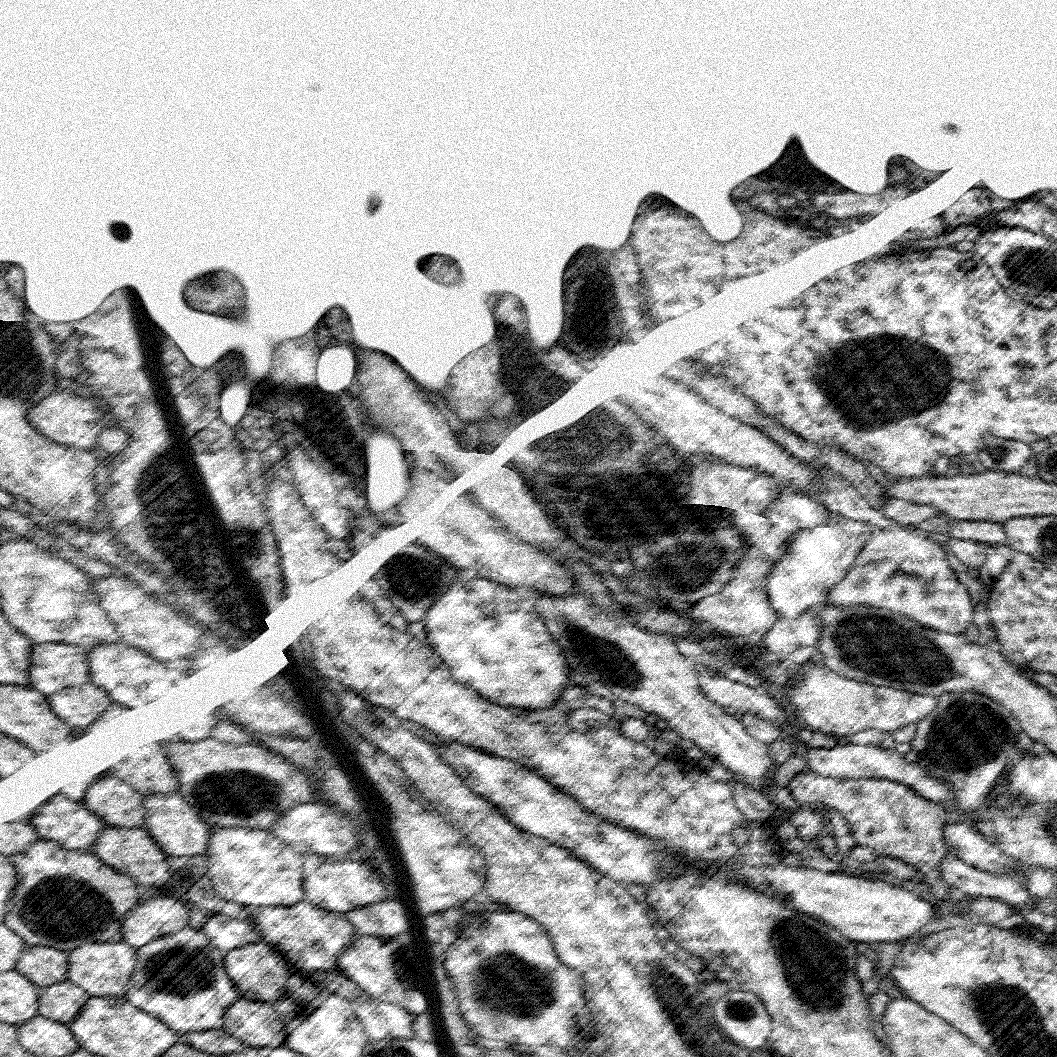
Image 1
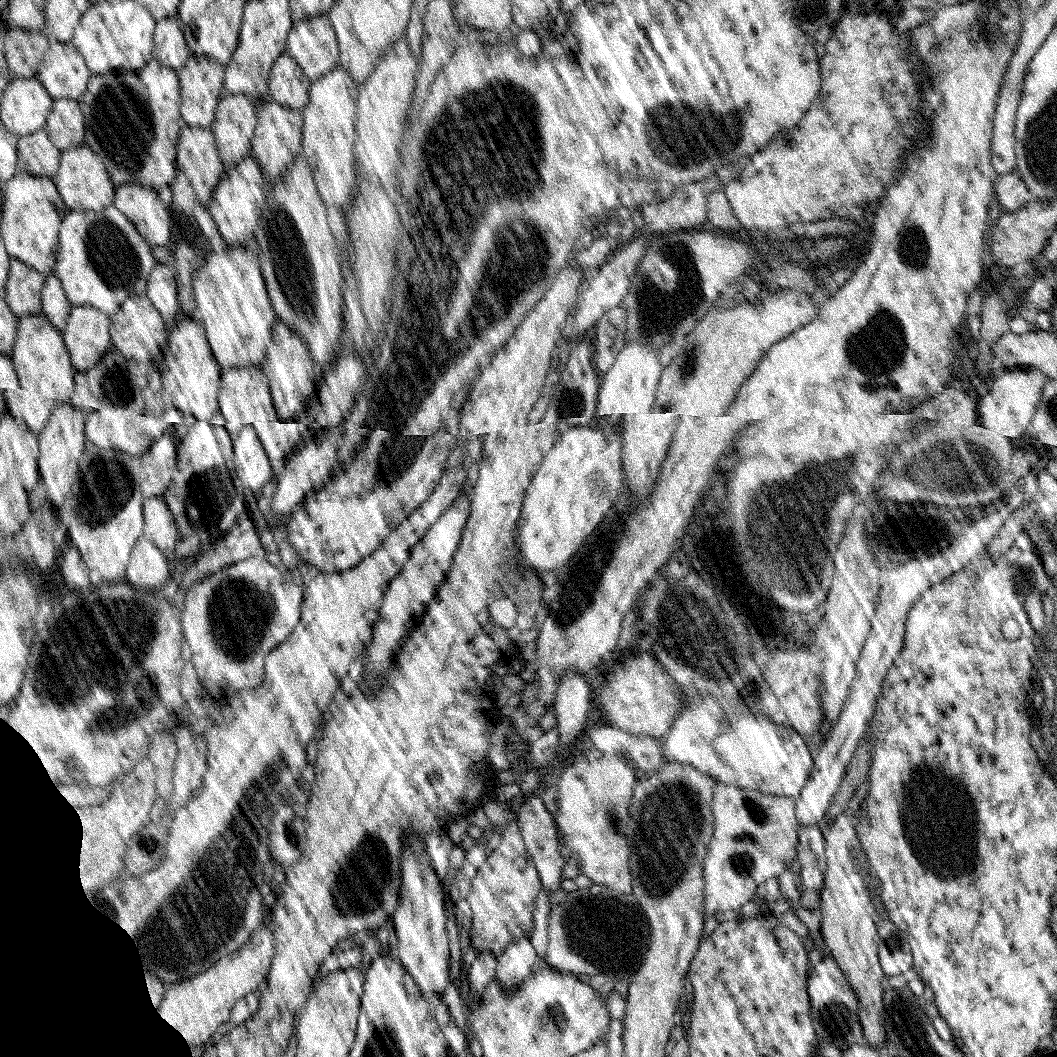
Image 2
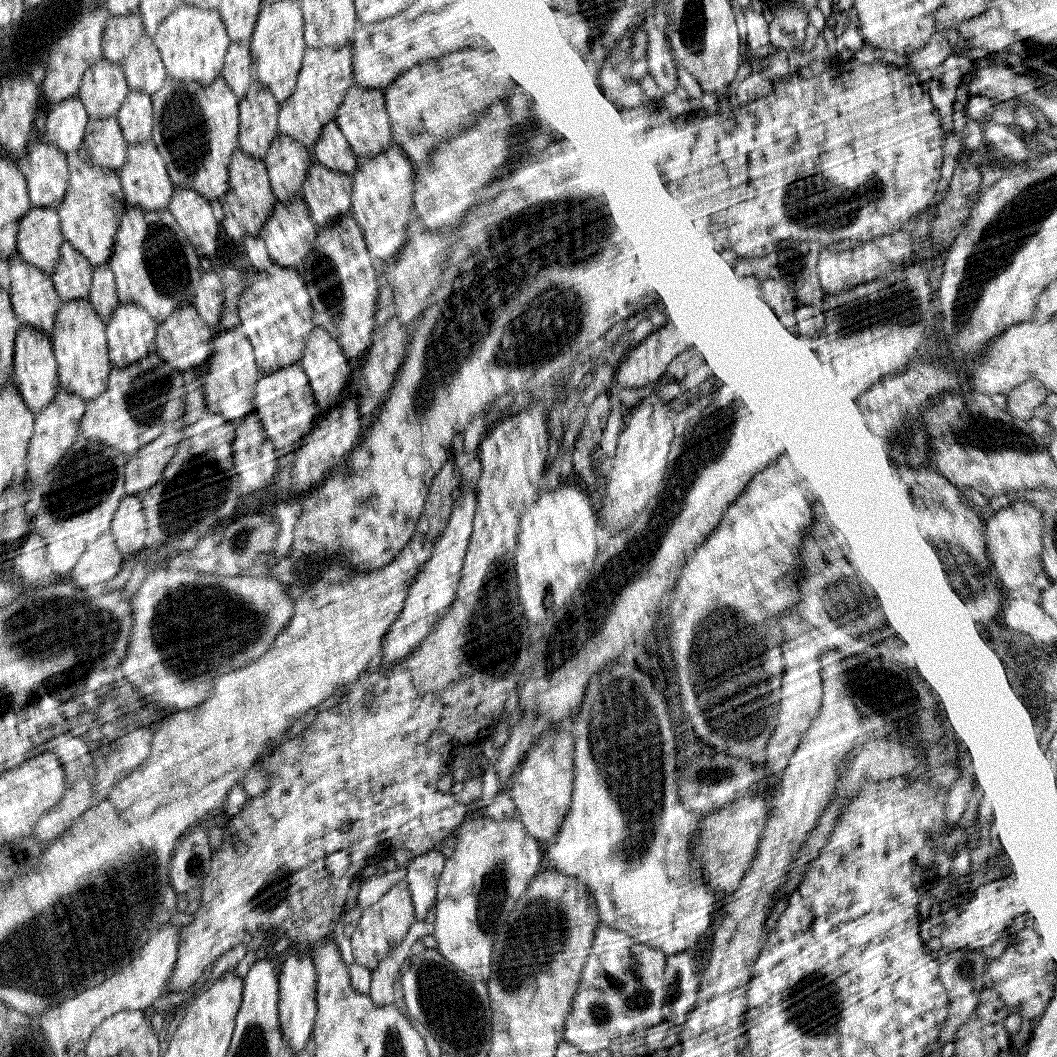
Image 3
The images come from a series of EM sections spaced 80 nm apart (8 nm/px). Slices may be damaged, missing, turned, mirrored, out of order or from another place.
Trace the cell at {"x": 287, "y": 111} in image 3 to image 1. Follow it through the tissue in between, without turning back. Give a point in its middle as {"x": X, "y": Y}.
{"x": 23, "y": 713}

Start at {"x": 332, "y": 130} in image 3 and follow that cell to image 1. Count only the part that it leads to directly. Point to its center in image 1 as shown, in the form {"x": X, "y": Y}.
{"x": 82, "y": 706}

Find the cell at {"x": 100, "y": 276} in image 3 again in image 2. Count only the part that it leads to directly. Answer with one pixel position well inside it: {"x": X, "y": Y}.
{"x": 56, "y": 303}

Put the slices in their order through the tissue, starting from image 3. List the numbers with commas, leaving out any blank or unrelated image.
3, 2, 1

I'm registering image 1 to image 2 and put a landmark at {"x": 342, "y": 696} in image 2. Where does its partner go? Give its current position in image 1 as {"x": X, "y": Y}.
{"x": 629, "y": 898}

